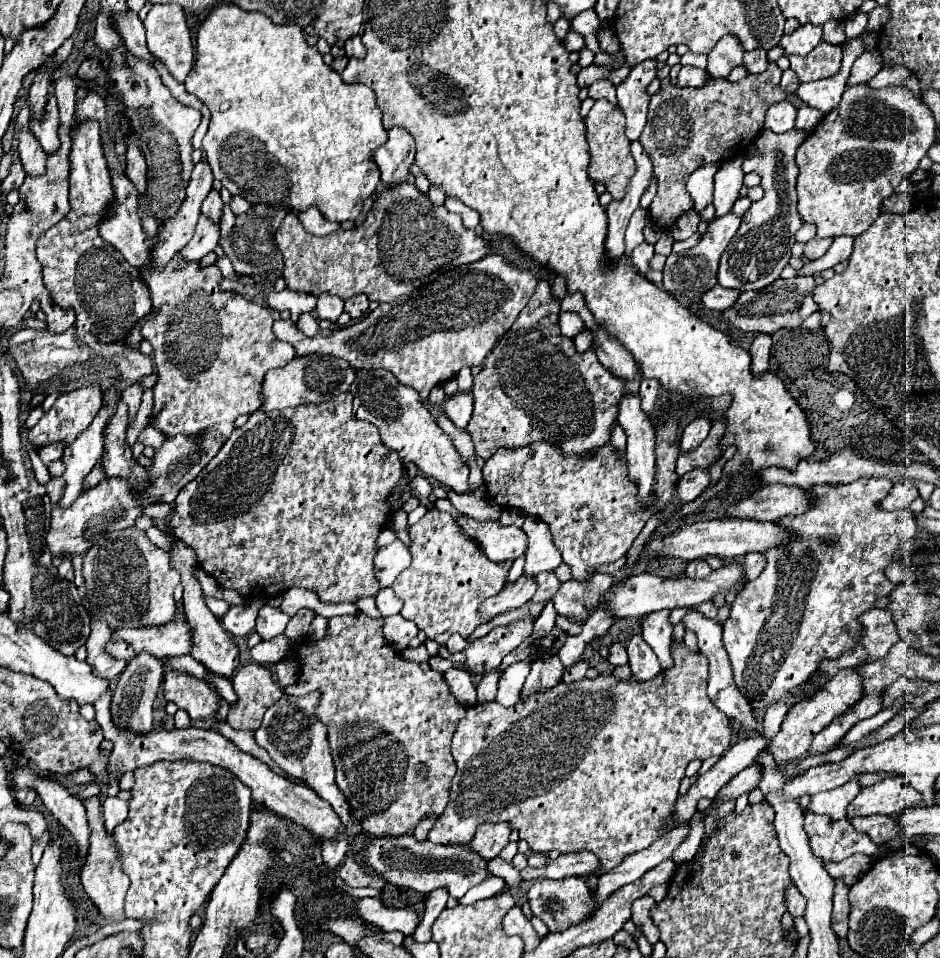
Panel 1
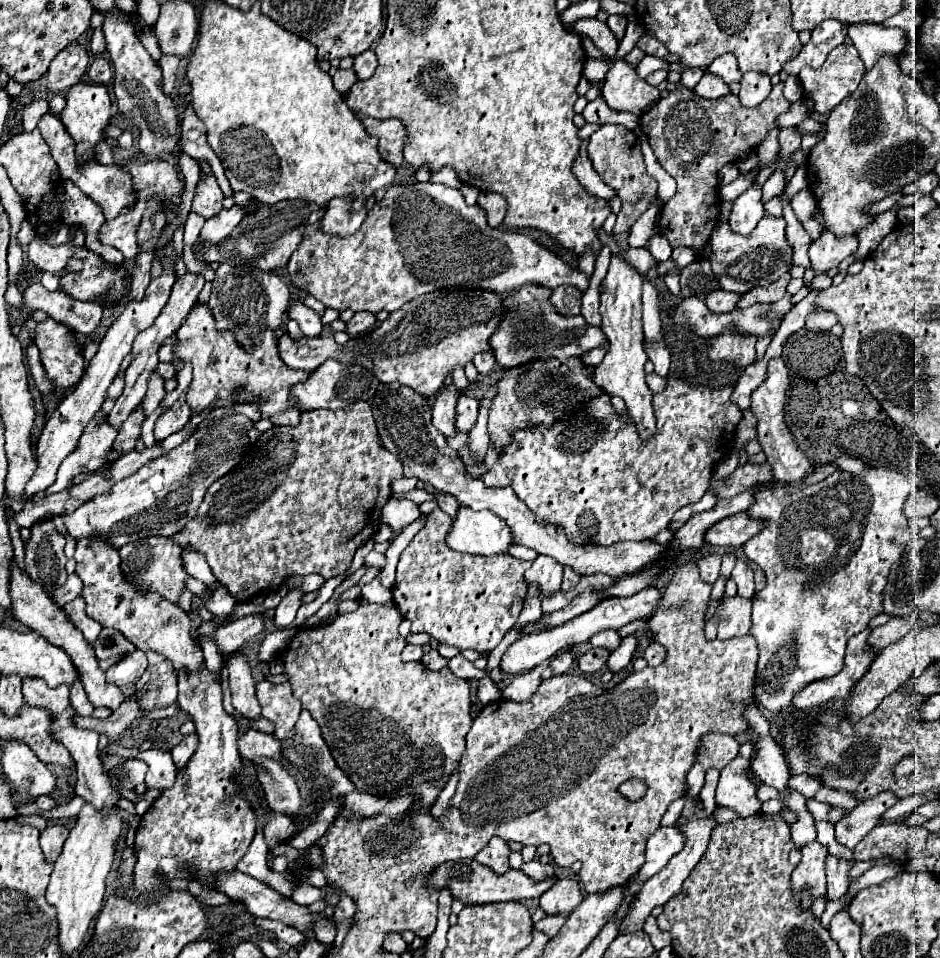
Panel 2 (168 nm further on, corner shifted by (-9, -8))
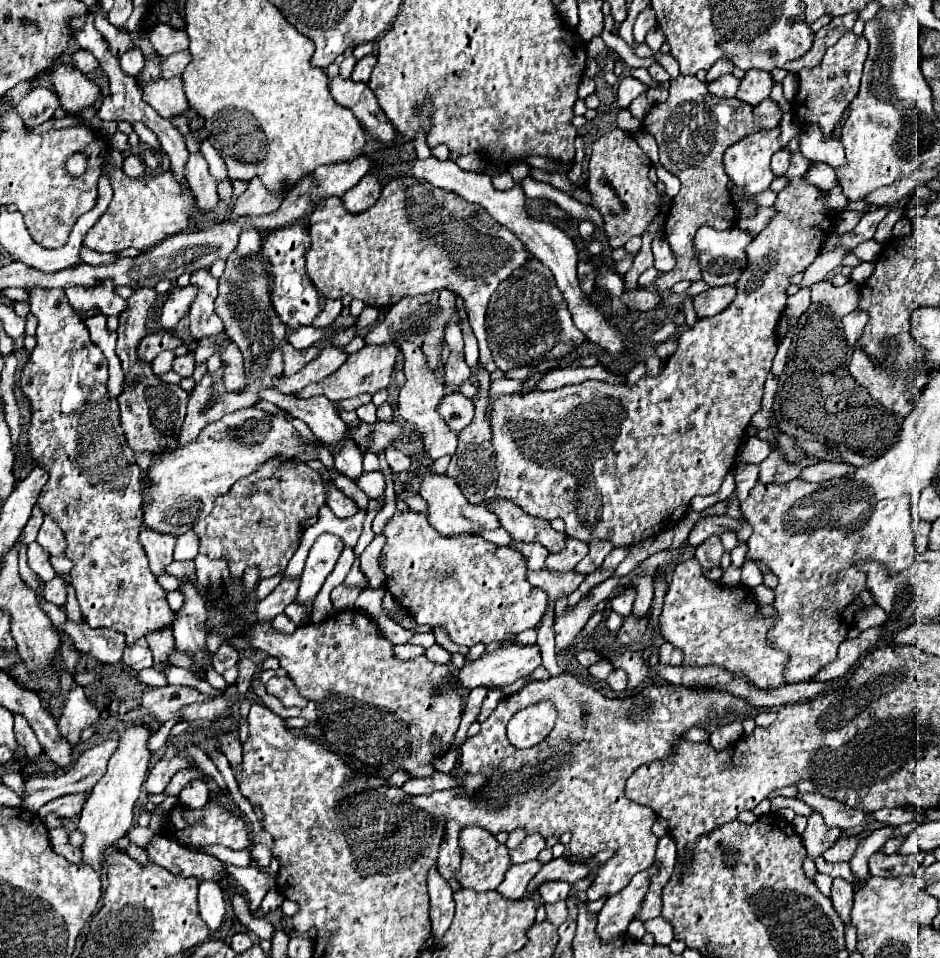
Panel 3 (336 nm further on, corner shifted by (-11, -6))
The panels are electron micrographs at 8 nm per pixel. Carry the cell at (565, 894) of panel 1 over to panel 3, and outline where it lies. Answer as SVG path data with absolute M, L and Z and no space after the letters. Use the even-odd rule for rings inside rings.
M544 882L538 886L538 894L542 896L542 900L546 904L554 904L558 900L566 900L570 892L570 884L568 882Z

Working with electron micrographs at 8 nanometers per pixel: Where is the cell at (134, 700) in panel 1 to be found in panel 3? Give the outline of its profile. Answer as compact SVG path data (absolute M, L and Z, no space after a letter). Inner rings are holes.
M166 626L166 630L154 630L146 634L148 646L154 654L154 668L162 670L162 662L168 660L168 654L174 650L174 636L172 636L172 628Z

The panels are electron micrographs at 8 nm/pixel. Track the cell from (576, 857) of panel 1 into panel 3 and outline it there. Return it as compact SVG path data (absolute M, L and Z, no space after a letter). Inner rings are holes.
M532 860L532 862L524 862L524 864L514 864L508 868L504 882L496 888L504 898L514 900L526 894L526 886L530 882L530 878L534 878L534 874L540 870L540 862Z

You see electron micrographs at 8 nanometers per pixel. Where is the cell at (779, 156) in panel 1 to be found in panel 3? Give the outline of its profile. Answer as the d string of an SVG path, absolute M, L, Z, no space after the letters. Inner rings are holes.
M698 230L694 238L702 280L710 286L736 284L746 268L746 246L752 236L742 230Z

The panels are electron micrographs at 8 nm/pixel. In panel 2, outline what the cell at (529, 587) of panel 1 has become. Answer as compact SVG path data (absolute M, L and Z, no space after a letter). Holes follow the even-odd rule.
M538 556L532 566L524 574L524 582L528 586L538 586L538 596L544 598L548 594L554 594L560 590L562 582L562 566L558 560L552 560L550 556Z

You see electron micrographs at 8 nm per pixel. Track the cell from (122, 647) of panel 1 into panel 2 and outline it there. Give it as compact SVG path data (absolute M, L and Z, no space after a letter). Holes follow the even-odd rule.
M102 628L96 644L94 644L94 652L98 660L106 660L106 658L114 658L114 656L126 656L132 654L136 650L136 646L126 640L120 632L116 632L114 628Z

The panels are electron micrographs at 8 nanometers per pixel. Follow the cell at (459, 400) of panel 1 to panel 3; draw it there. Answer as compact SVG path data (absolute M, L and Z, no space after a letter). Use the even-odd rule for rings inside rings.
M454 392L454 394L444 394L438 412L442 414L442 418L446 420L446 424L450 426L450 430L454 430L456 434L468 426L468 422L472 422L474 418L474 404L470 398Z

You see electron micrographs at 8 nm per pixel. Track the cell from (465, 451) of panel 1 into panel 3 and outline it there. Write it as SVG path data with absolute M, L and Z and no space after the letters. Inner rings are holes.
M450 352L450 358L444 364L444 372L446 372L446 392L456 392L458 384L468 380L468 376L470 376L470 368L468 368L464 356L460 356L456 352Z

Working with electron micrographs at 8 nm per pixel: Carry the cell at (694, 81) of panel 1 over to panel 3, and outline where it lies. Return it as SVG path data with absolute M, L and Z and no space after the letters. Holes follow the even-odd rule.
M730 74L730 76L718 78L716 82L710 82L708 84L708 92L718 96L718 98L732 98L736 94L738 86L740 86L740 80L734 74Z

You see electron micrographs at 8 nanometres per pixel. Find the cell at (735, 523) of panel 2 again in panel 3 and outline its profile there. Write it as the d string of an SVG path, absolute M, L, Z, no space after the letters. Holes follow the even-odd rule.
M704 516L704 518L700 518L696 524L694 524L694 528L690 530L690 534L688 534L688 544L690 546L700 546L706 538L710 538L712 534L716 534L716 536L720 536L722 532L726 532L726 530L738 530L740 528L740 520L734 520L734 518L730 518L730 516Z

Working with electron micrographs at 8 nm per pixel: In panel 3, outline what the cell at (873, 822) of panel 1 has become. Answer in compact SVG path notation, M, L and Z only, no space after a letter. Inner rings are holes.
M876 852L868 864L870 864L872 876L898 878L898 876L906 876L906 874L918 874L922 860L924 860L924 852L918 852L914 856L902 856L902 854L886 856L882 852Z

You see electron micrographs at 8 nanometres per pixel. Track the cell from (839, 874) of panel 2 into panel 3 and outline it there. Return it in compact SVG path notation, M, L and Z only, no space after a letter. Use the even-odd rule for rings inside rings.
M834 878L830 900L832 900L838 916L842 918L842 922L850 924L850 912L852 912L852 904L854 904L854 886L842 878Z

